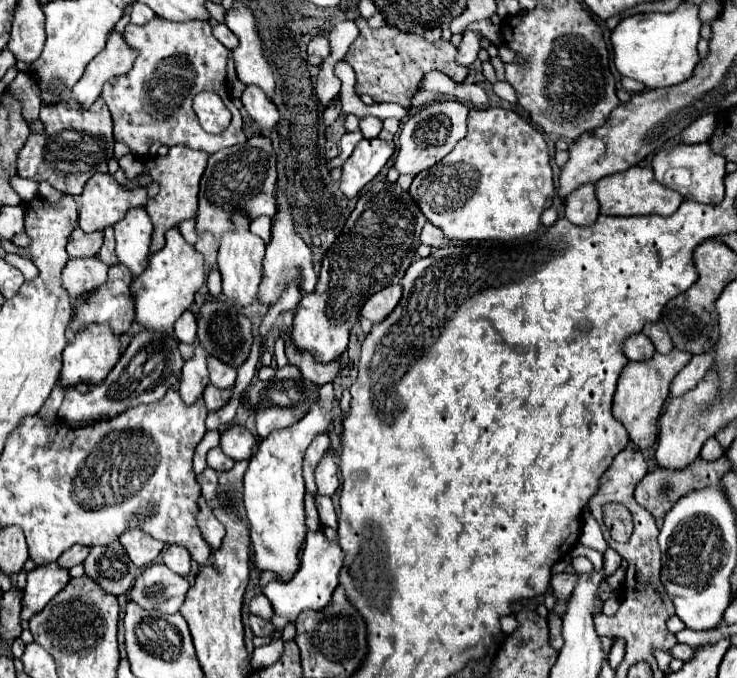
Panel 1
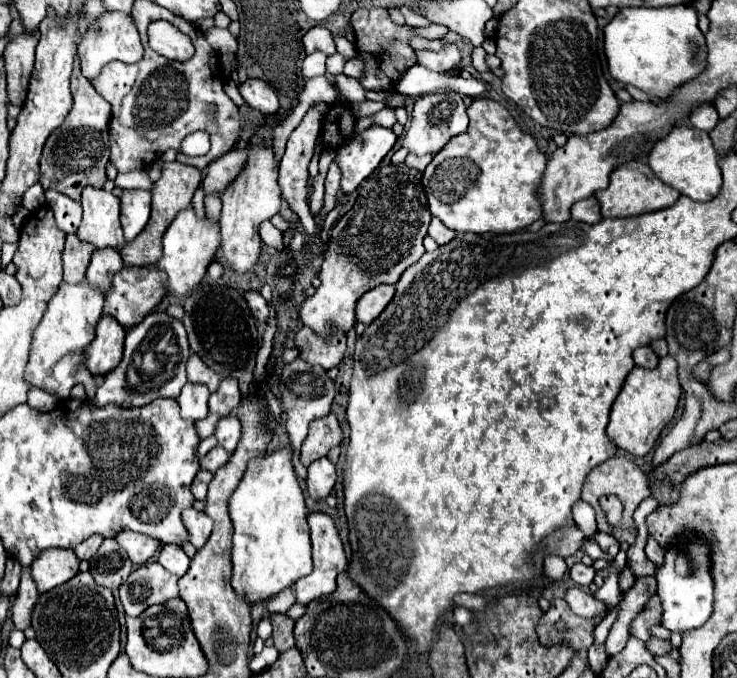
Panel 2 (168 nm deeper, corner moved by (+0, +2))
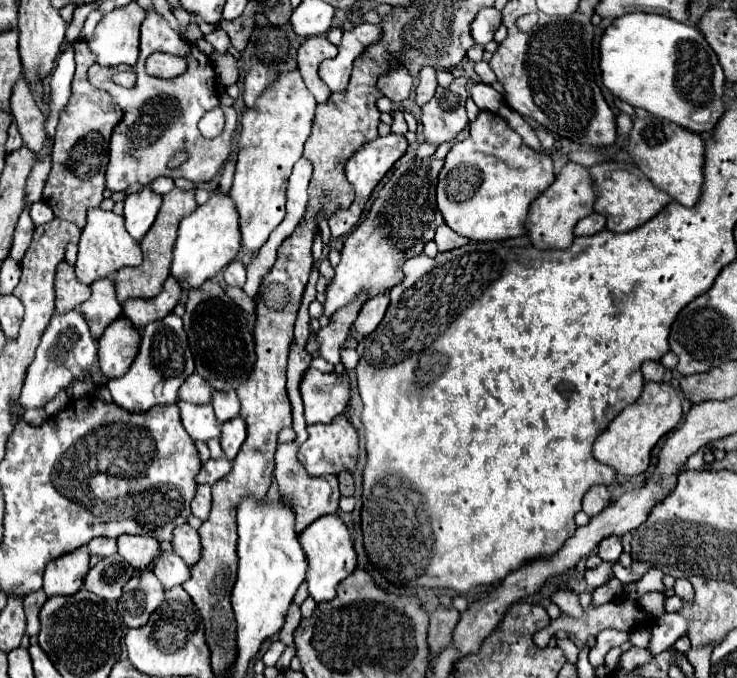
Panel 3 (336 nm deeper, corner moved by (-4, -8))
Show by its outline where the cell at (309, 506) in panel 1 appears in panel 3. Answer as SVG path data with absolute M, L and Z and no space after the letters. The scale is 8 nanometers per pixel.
M307 369L301 379L299 391L305 403L307 425L331 423L347 407L349 377Z

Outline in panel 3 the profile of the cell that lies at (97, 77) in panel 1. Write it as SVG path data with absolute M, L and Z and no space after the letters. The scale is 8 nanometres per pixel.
M135 1L107 13L89 39L89 47L97 57L95 63L101 67L133 67L139 57L139 27L143 19L145 9Z

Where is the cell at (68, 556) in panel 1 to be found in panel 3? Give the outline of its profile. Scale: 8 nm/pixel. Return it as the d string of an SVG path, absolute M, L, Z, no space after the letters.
M95 537L93 541L89 541L87 545L89 555L101 555L101 557L111 557L117 553L117 543L115 539L107 539L107 537Z

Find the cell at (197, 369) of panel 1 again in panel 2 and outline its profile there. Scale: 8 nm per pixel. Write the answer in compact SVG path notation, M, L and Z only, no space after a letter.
M187 383L181 389L181 395L177 397L177 403L181 405L181 417L189 419L189 421L201 421L209 415L207 409L207 399L209 399L209 389L205 385L195 385L195 383Z

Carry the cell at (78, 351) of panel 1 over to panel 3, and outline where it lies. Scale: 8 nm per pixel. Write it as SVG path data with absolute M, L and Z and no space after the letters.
M115 319L99 337L99 367L107 379L123 377L139 349L141 335L125 319Z

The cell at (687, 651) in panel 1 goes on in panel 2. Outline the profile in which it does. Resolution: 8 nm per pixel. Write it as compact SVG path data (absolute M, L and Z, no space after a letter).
M651 637L645 645L647 645L647 651L649 651L651 655L663 655L663 653L667 653L667 651L671 649L671 643L669 643L669 641L665 641L665 639L655 639L655 637Z

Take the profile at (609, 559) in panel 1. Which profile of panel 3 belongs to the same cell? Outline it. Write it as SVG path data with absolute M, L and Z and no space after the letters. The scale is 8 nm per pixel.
M611 535L611 537L607 537L607 539L603 539L603 541L599 543L599 553L597 553L597 555L599 555L603 561L617 563L619 557L621 557L621 553L623 553L623 545L621 545L621 541L619 541L617 535Z

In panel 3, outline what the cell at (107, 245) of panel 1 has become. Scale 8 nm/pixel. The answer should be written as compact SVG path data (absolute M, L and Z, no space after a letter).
M97 279L95 283L91 283L91 289L93 293L81 305L81 311L91 327L91 333L95 335L95 339L99 339L105 327L121 315L121 305L115 295L113 279Z

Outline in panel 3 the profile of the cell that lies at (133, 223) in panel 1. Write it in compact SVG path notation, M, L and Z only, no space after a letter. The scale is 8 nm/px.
M143 189L143 191L127 195L125 213L123 213L127 233L133 239L141 241L143 235L153 225L159 207L161 207L161 195L153 193L151 189Z

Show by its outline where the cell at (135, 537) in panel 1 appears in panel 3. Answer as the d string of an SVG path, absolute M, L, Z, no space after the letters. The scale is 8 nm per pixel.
M121 535L117 539L119 545L119 555L131 563L137 571L147 569L153 559L159 555L159 541L153 537L131 537L131 535Z

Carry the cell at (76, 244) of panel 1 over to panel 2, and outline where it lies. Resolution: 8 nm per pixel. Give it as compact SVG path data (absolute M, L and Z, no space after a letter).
M67 235L63 249L63 281L71 285L81 283L85 279L91 255L91 245L83 245L75 235Z

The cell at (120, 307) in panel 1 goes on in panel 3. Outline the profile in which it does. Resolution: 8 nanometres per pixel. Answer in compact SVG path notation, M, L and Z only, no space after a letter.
M169 277L163 285L163 291L151 299L125 299L123 315L133 323L135 329L143 329L147 323L159 321L169 315L181 297L181 287L175 277Z

